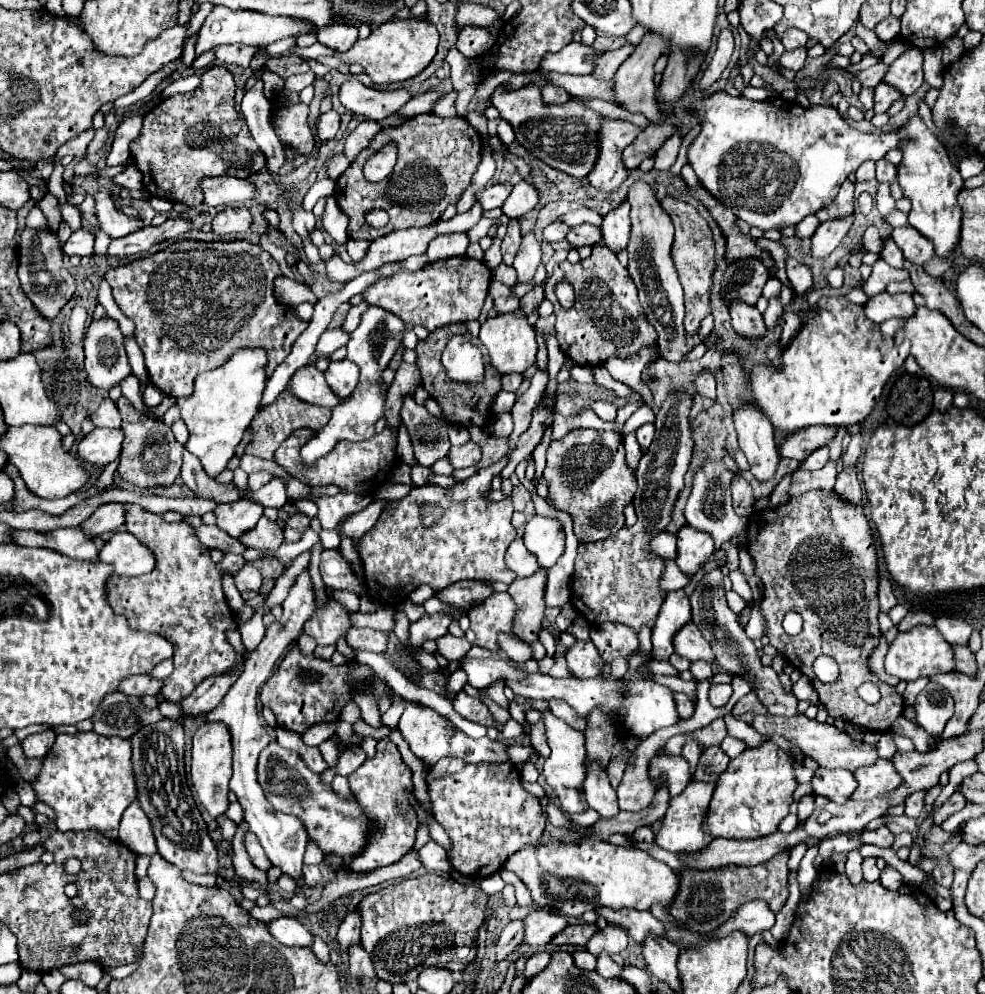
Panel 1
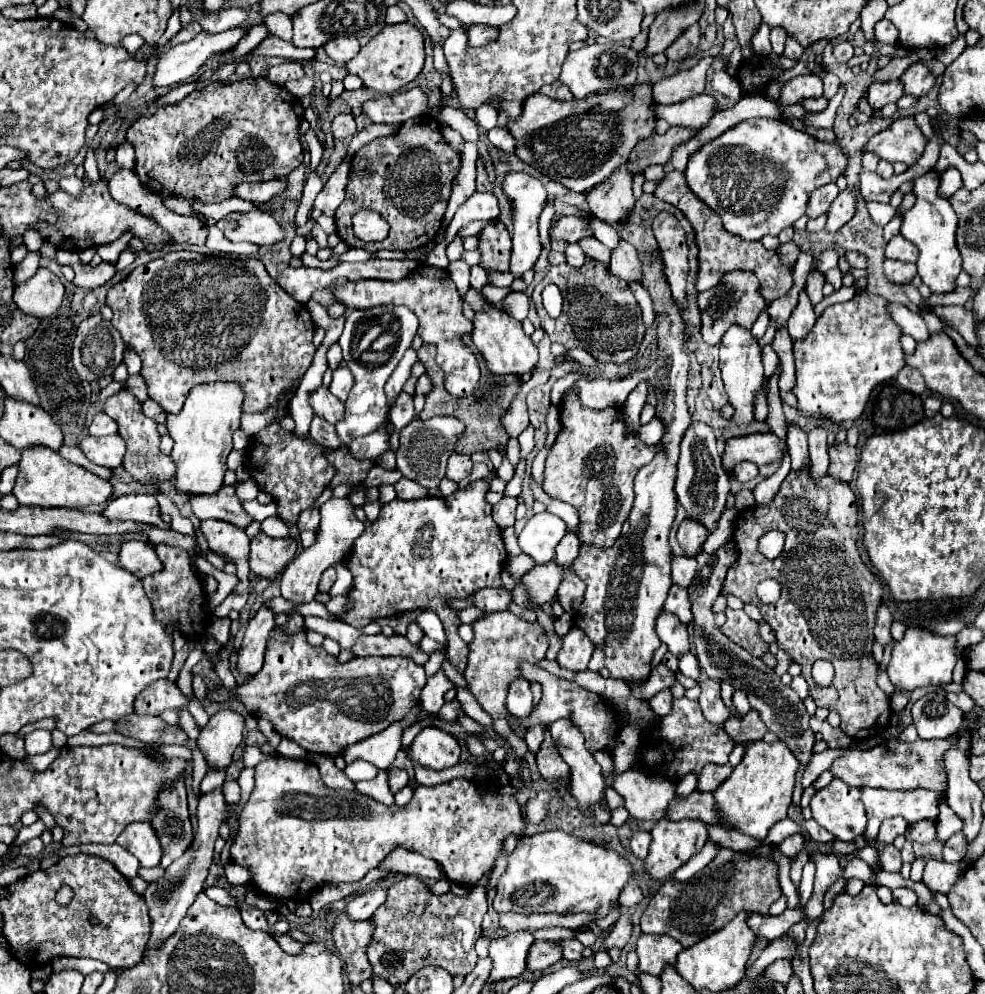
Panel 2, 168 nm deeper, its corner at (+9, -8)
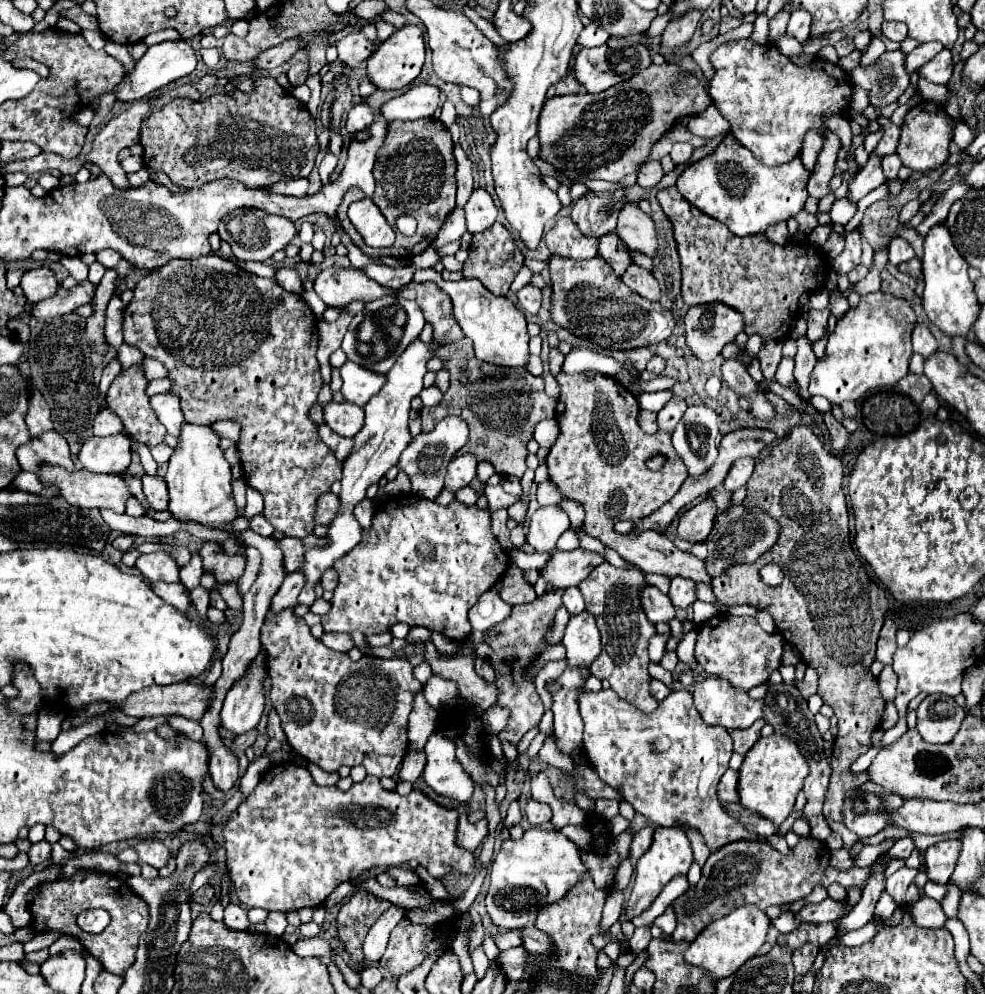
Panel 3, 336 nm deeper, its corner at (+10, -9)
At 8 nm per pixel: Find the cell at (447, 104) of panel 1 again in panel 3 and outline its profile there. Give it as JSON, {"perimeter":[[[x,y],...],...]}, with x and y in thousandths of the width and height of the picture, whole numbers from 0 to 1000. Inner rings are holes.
{"perimeter":[[[464,144],[460,150],[464,162],[464,206],[470,208],[480,192],[480,176],[478,176],[478,162],[470,148]]]}

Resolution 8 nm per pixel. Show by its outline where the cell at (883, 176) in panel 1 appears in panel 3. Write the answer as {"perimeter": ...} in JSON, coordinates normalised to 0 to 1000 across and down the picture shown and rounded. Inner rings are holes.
{"perimeter":[[[907,154],[907,156],[896,158],[894,168],[896,168],[896,174],[898,174],[898,178],[901,178],[901,180],[911,180],[911,174],[913,174],[915,162],[913,162],[913,158]]]}

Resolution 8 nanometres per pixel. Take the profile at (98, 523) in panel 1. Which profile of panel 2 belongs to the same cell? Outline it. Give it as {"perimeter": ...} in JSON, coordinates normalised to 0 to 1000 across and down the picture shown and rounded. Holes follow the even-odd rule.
{"perimeter":[[[154,497],[120,499],[110,507],[106,519],[112,523],[138,523],[138,525],[148,525],[169,533],[173,531],[169,525],[164,525],[160,505]]]}

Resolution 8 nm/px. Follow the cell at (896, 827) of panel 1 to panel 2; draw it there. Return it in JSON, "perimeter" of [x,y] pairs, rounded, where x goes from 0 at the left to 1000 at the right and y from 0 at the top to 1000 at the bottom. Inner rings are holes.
{"perimeter":[[[940,865],[940,875],[936,887],[954,899],[962,899],[975,879],[975,869],[962,869],[956,865]]]}

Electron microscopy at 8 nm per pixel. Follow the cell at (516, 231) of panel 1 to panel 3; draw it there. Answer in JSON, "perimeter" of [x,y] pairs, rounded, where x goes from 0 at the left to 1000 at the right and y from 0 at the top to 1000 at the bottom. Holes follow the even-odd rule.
{"perimeter":[[[501,224],[496,230],[480,236],[478,246],[476,246],[476,261],[470,267],[470,277],[474,281],[478,281],[478,279],[488,281],[488,285],[501,297],[515,297],[517,287],[529,269],[531,269],[531,255],[523,246],[521,236],[509,224]]]}

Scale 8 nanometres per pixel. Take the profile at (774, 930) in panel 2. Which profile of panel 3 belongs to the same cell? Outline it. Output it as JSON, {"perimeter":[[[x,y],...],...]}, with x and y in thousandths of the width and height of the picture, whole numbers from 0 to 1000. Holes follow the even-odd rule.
{"perimeter":[[[840,902],[838,906],[829,910],[817,910],[813,916],[807,919],[807,925],[811,929],[836,929],[836,927],[846,927],[856,919],[856,908],[858,906],[846,906]]]}

